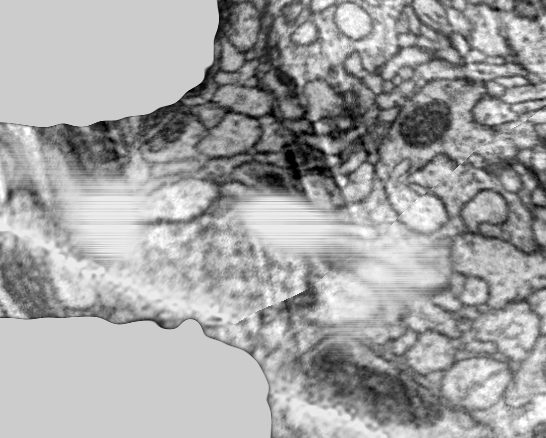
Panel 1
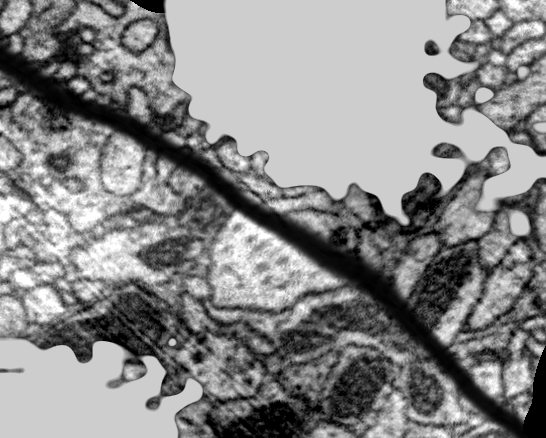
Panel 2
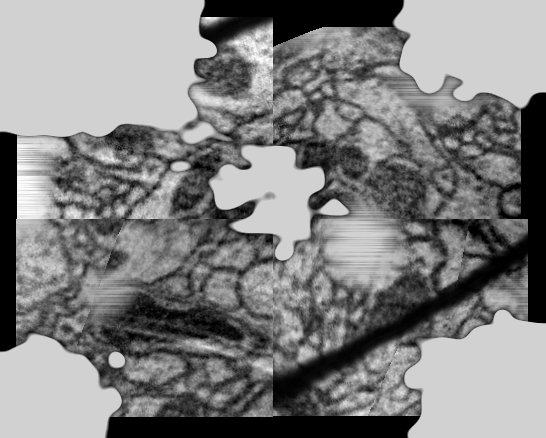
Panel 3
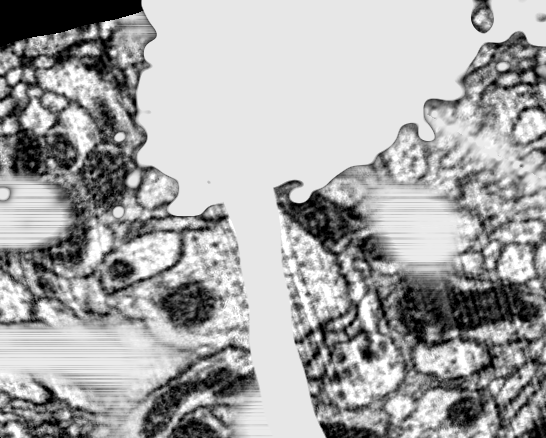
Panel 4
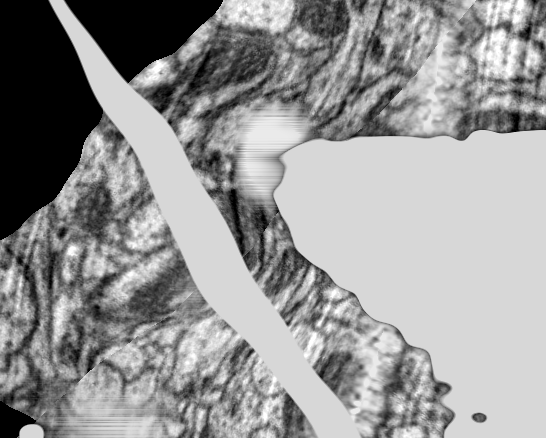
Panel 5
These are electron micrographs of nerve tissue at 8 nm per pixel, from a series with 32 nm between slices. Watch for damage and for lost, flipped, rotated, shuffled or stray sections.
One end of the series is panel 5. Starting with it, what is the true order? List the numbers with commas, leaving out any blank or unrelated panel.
5, 3, 4, 2, 1

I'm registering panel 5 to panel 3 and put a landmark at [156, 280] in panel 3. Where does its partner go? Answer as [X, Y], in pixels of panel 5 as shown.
[189, 328]

